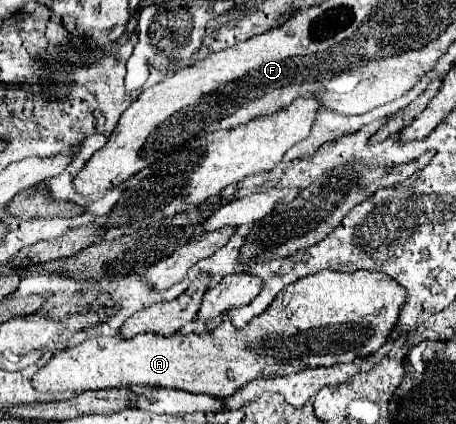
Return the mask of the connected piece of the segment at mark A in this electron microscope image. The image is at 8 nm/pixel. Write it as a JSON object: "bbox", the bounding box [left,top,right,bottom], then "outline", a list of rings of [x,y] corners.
{"bbox":[33,269,407,397],"outline":[[[359,269],[353,273],[341,271],[319,271],[287,285],[267,307],[265,313],[251,319],[245,329],[235,329],[225,319],[217,329],[207,333],[173,333],[169,337],[141,333],[127,341],[119,337],[89,337],[75,347],[59,351],[51,361],[41,367],[33,377],[33,387],[41,393],[75,393],[99,391],[111,387],[133,387],[133,385],[163,385],[183,389],[189,393],[205,393],[213,397],[229,397],[253,379],[273,379],[279,375],[297,373],[313,367],[329,367],[337,363],[353,363],[355,359],[371,357],[383,347],[399,319],[401,307],[405,305],[407,289],[401,287],[393,277]]]}

